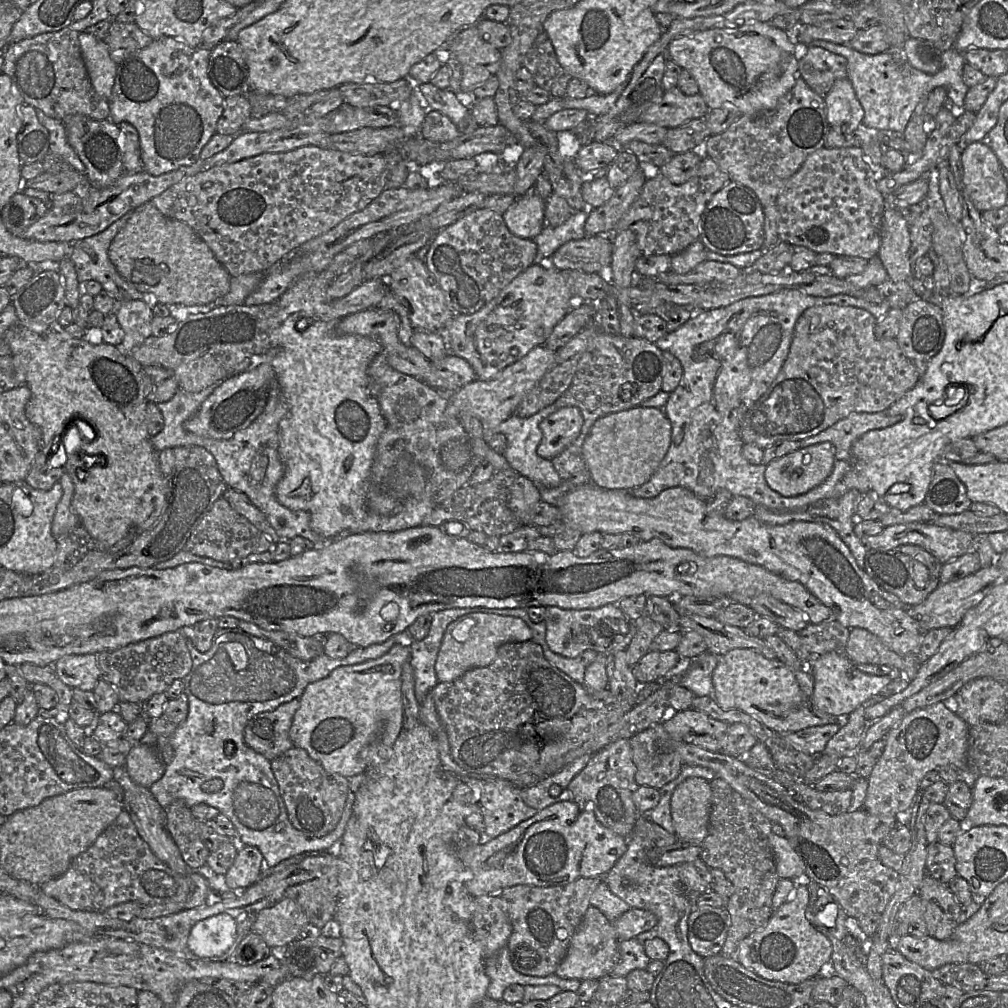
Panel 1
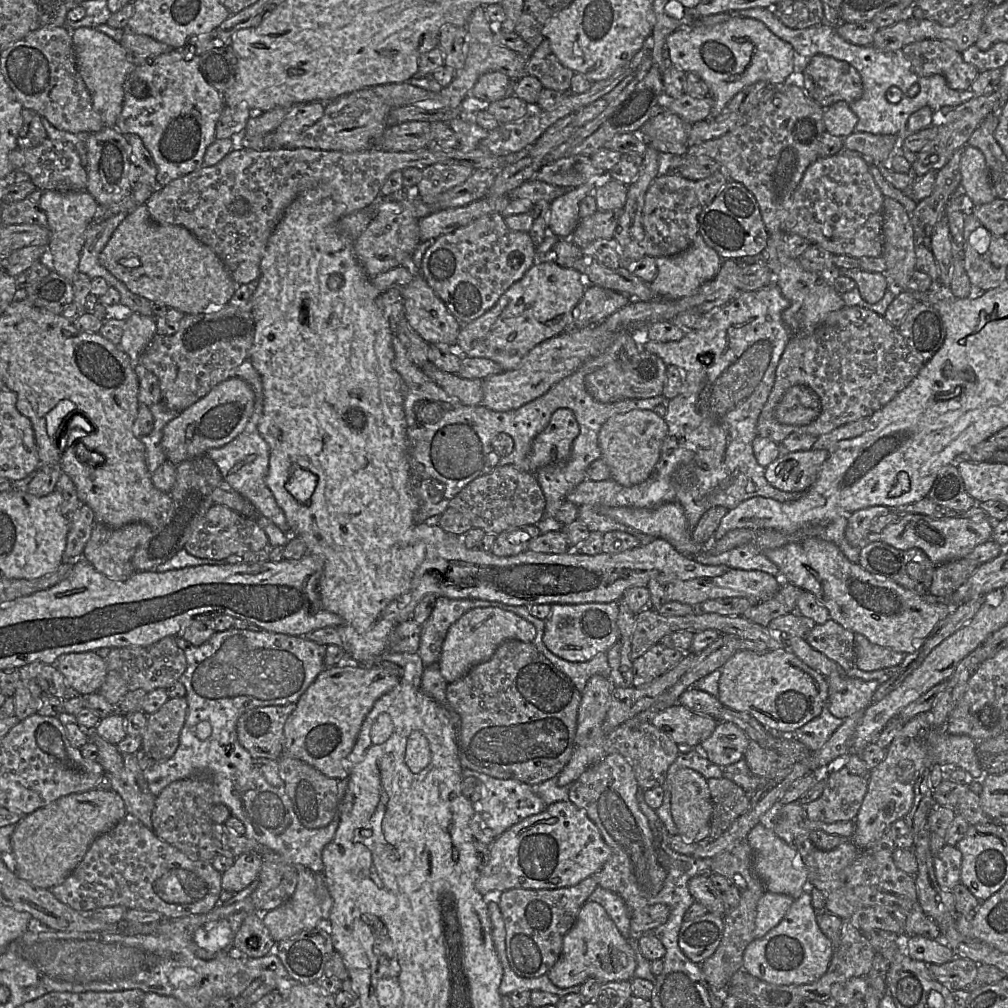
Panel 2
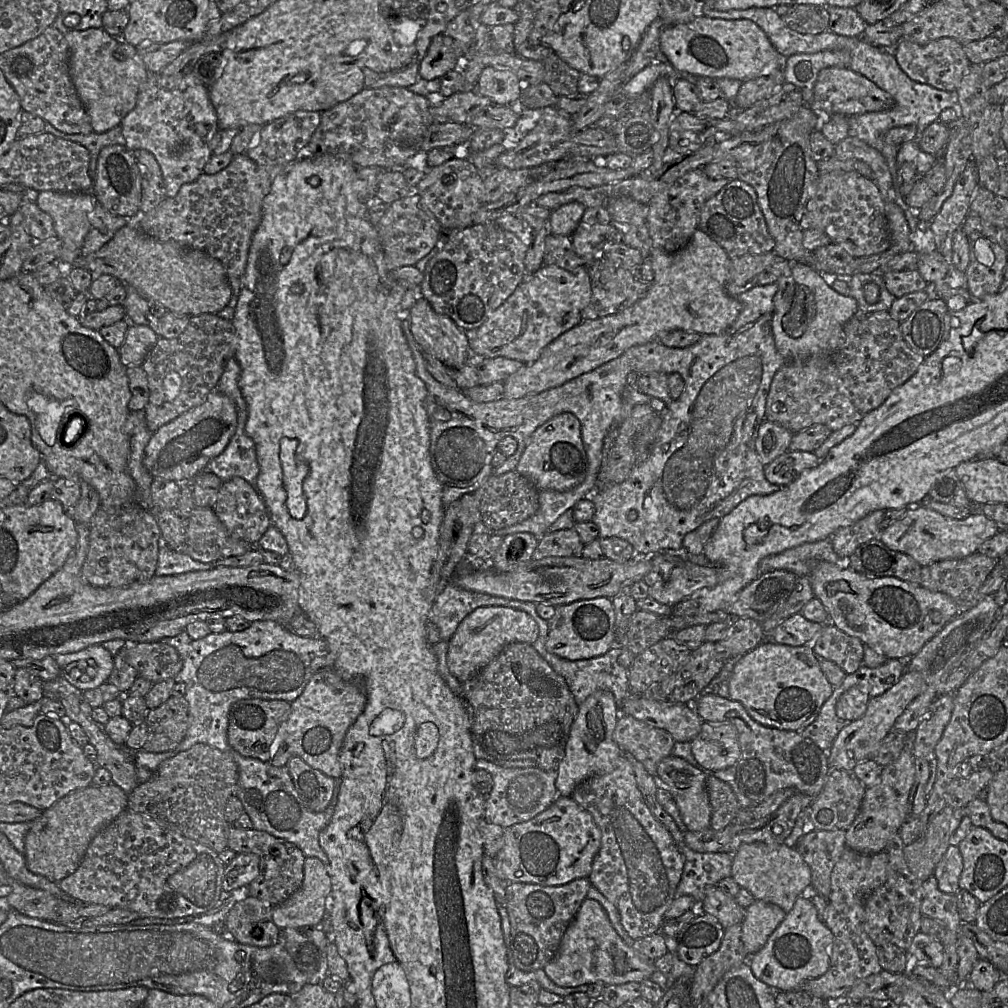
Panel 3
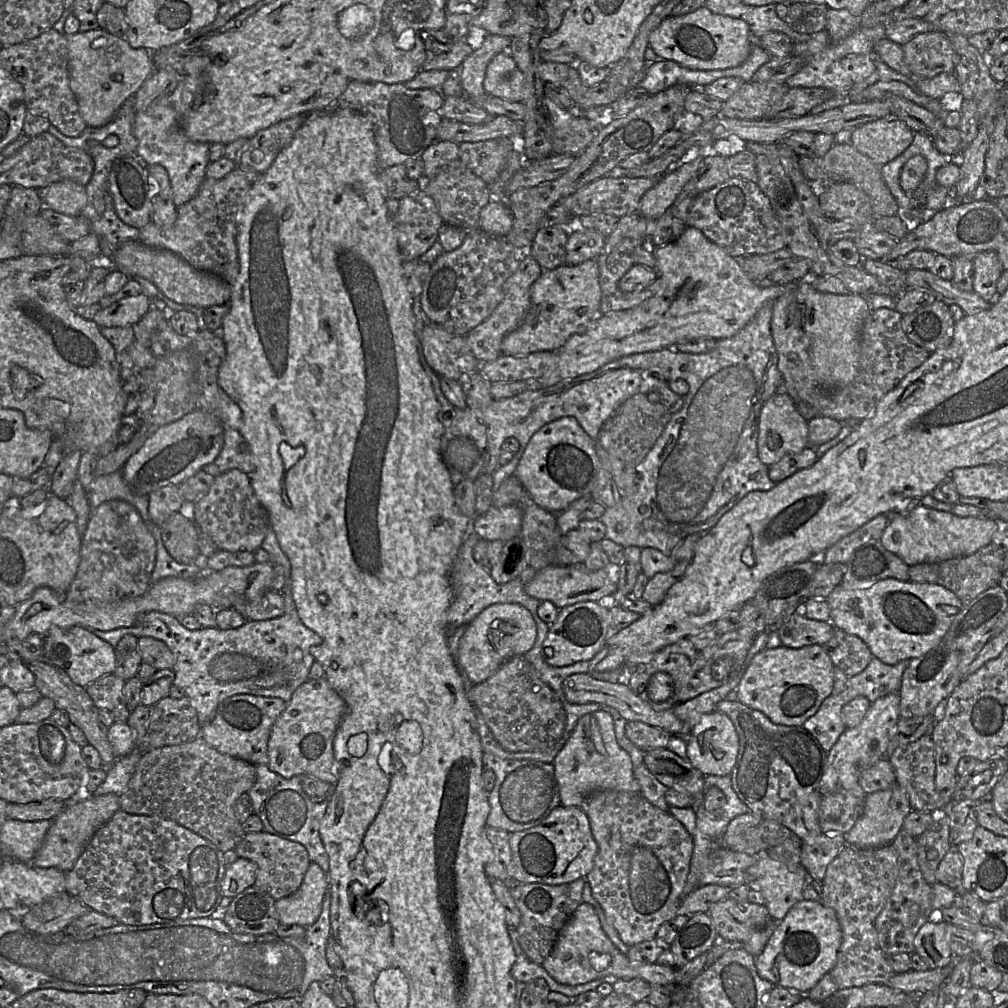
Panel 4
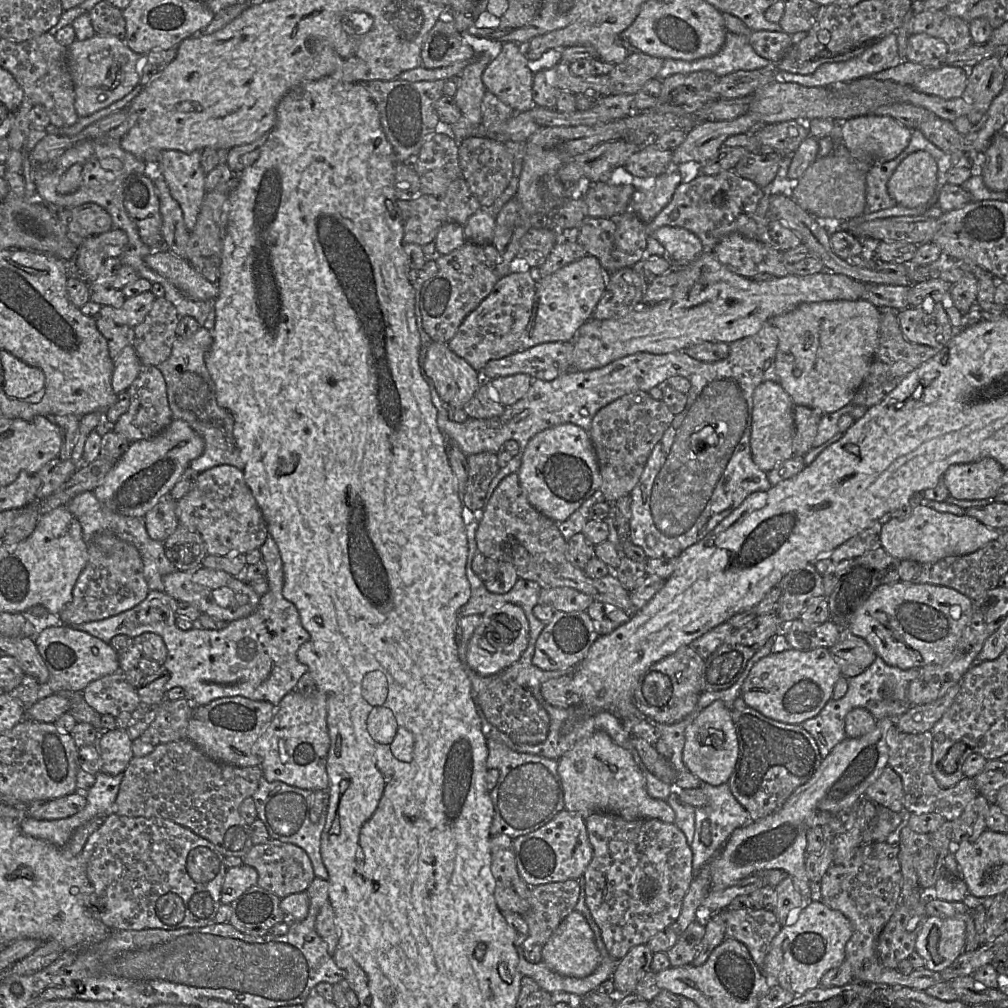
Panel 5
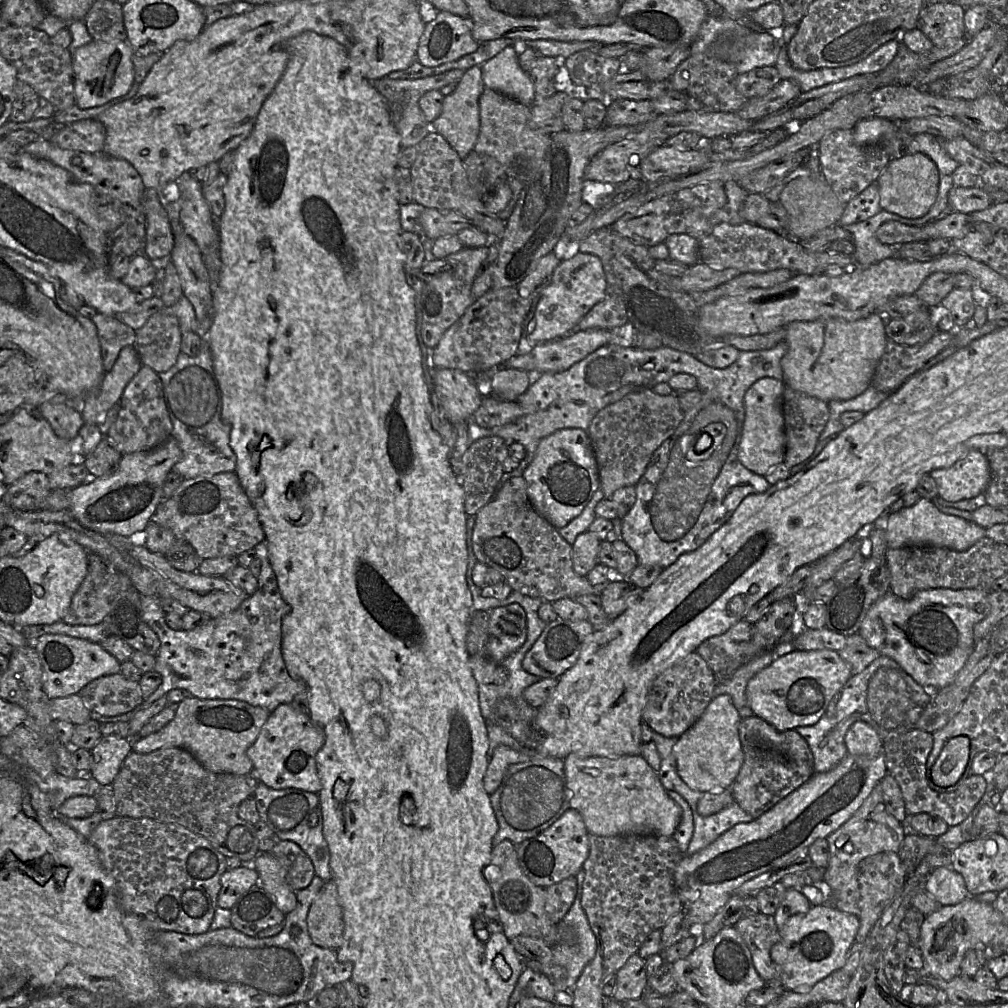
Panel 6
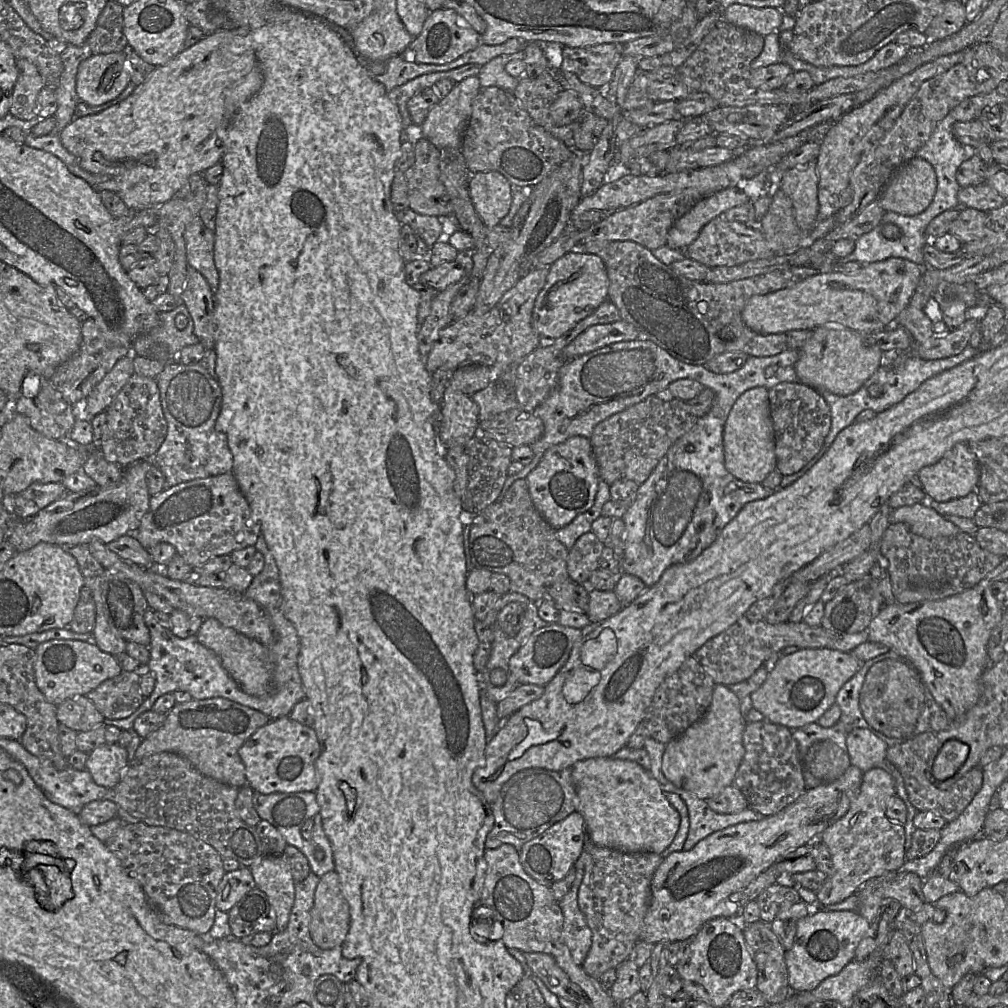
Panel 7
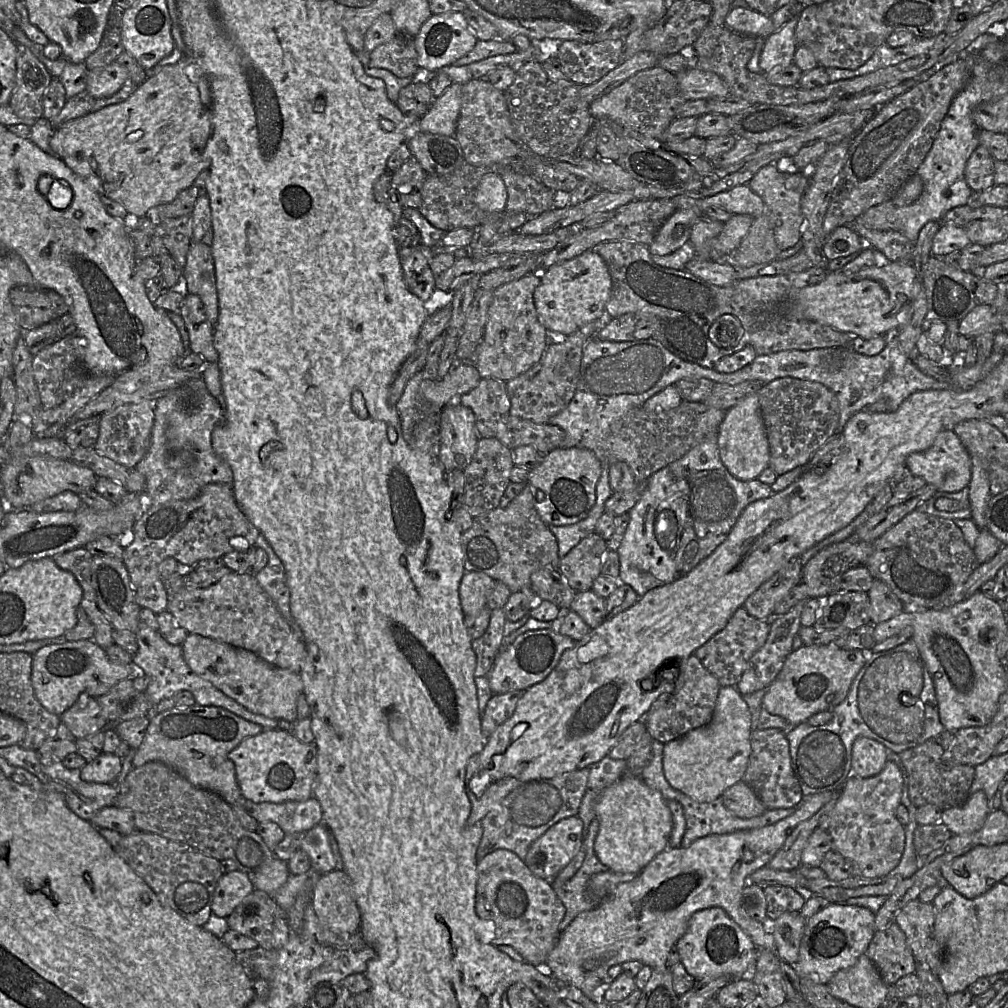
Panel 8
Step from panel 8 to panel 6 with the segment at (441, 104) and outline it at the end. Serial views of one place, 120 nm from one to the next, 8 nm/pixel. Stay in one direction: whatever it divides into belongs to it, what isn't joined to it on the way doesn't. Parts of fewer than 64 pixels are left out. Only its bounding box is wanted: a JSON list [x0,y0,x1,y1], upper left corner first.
[430,66,486,159]

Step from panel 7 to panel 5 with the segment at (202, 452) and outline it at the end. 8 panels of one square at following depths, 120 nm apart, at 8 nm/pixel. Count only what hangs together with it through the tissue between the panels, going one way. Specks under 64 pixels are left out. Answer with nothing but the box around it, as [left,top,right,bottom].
[156,327,245,473]

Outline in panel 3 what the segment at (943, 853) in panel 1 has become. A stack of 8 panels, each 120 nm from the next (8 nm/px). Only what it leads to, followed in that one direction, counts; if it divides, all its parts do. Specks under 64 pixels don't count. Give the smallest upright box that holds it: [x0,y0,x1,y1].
[934,845,963,894]

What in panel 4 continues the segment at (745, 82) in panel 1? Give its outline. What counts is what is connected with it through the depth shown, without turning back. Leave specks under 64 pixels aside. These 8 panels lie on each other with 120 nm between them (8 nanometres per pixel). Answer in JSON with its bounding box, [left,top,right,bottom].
[648,6,751,70]

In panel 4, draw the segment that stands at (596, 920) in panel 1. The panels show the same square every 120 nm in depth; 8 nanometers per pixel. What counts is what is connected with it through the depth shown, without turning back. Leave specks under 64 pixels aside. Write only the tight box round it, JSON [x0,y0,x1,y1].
[541,902,676,986]

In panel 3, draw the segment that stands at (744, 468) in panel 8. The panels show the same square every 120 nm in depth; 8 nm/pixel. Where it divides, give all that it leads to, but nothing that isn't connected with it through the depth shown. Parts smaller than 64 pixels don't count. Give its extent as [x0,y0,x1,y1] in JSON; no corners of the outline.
[755,420,793,466]

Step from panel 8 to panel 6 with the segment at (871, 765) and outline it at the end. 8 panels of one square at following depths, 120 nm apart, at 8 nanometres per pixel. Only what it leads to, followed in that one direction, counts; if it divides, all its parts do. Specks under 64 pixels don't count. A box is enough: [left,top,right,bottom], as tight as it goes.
[845,721,884,758]

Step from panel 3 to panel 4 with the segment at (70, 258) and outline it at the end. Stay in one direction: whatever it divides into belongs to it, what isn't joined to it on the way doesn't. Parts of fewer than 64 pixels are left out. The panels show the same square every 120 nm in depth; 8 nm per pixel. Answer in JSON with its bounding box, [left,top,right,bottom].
[37,180,87,216]

